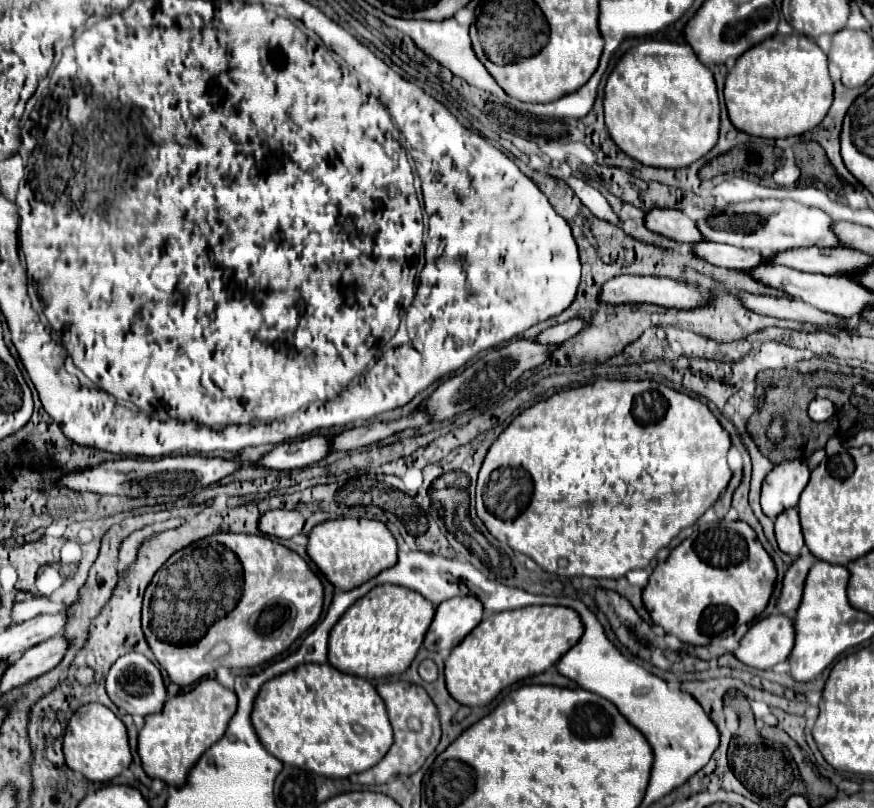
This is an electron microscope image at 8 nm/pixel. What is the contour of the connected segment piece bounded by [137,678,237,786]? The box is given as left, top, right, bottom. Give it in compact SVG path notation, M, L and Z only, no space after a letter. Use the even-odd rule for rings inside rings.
M207 678L199 682L191 692L167 700L163 712L147 716L145 726L139 732L137 752L141 756L143 770L151 778L159 778L169 786L183 786L187 782L189 770L197 764L201 754L209 750L217 740L221 740L235 712L235 692L219 684L215 678Z

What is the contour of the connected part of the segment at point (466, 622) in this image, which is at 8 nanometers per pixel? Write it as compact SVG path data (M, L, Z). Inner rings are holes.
M473 596L449 598L437 606L423 646L431 652L455 648L483 618L483 604Z

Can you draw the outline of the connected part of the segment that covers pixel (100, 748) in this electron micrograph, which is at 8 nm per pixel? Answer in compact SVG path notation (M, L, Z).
M85 704L71 716L63 740L63 752L69 768L81 772L91 782L109 782L133 762L125 724L103 704Z

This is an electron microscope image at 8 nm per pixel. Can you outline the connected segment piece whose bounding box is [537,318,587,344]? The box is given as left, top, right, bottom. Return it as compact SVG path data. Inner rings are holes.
M571 318L571 320L563 322L563 324L557 324L557 326L547 328L545 332L541 332L537 336L537 340L539 342L545 342L545 344L559 344L559 342L565 342L565 340L577 336L585 326L587 326L587 320Z

